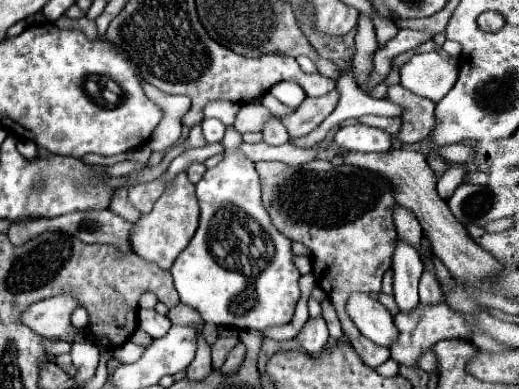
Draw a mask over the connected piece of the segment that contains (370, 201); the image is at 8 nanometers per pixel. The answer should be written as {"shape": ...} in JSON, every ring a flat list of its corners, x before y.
{"shape":[[314,159,298,167,286,165,282,161,264,161,256,163,256,171,260,175,262,185,262,205,268,209,272,225,276,225,276,229,280,229,280,233,284,233,288,239,300,241,312,251,312,273,316,277,318,287,328,295,328,299,336,307,346,339,366,365,378,367,390,358,390,350,368,341,356,329,356,325,352,325,352,319,344,311,344,305,352,293,380,293,382,275,392,267,392,253,396,249,396,229,392,223,392,213,396,203,390,181,380,179,376,173,368,173,366,169,356,169,346,163,336,167,330,161,322,159]]}

